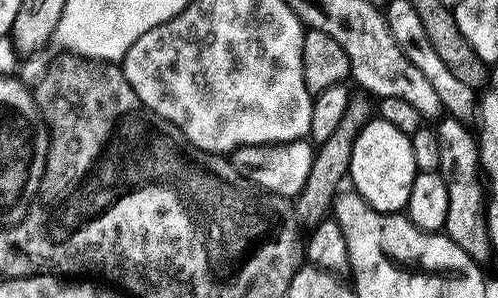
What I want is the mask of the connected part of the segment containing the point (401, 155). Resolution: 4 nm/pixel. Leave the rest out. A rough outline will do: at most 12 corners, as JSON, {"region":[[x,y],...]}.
{"region":[[372,119],[348,181],[376,211],[401,214],[417,172],[410,138]]}

